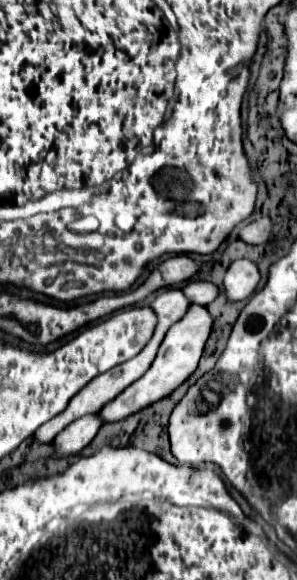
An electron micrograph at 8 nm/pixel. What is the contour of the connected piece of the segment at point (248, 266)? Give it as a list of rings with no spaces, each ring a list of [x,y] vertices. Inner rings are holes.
[[[242,258],[230,264],[224,278],[224,288],[230,300],[246,300],[256,292],[258,282],[260,282],[258,266],[252,260]]]

